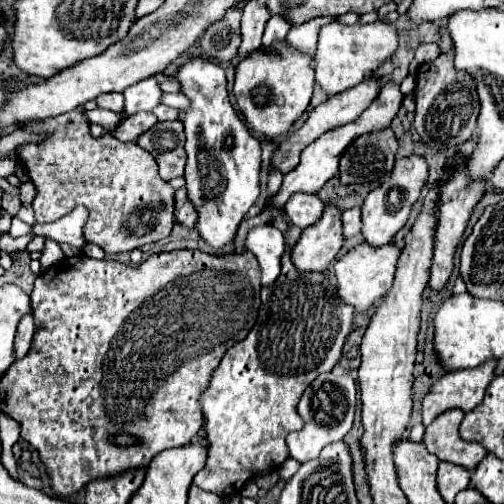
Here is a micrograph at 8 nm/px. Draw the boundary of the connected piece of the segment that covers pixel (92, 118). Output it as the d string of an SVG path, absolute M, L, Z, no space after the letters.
M100 107L84 111L84 115L86 115L86 119L88 119L91 124L95 123L102 125L104 131L108 131L108 133L110 133L110 131L116 127L116 123L120 121L120 113L112 113L112 111L108 111L108 109L100 109Z

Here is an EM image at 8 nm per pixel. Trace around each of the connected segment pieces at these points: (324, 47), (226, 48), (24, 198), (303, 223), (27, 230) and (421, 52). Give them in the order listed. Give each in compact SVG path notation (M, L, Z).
M376 19L374 23L356 23L356 25L342 25L342 23L330 23L320 29L318 47L314 53L314 73L316 81L328 95L342 93L358 83L378 67L378 63L384 63L390 59L390 55L396 53L398 47L398 35L394 25Z
M230 7L224 17L208 27L200 39L202 55L218 61L232 61L240 47L240 9Z
M28 181L20 186L20 200L23 205L31 205L36 195L36 188L32 181Z
M296 193L286 201L284 211L292 225L306 229L308 225L314 225L322 217L324 203L312 193Z
M17 216L12 217L10 235L20 237L20 235L32 235L32 225L21 221Z
M424 43L424 45L420 45L420 47L416 49L416 59L418 59L418 63L432 61L432 59L436 59L438 55L440 55L438 43Z

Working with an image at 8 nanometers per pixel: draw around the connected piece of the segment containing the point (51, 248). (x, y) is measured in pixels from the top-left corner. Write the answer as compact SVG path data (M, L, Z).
M46 238L45 247L40 257L42 271L45 271L49 267L56 265L56 263L64 259L64 257L65 256L59 244L51 238Z

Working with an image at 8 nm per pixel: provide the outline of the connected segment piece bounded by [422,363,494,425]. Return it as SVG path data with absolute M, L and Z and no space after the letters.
M494 363L446 373L430 387L426 397L422 399L422 423L430 425L434 417L448 409L462 409L464 413L472 411L480 403L492 379Z

